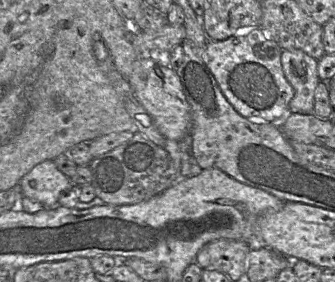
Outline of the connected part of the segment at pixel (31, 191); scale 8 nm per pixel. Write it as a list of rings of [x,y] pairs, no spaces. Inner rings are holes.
[[[45,160],[25,174],[18,186],[22,196],[41,202],[45,207],[55,207],[60,194],[73,184],[53,160]]]

